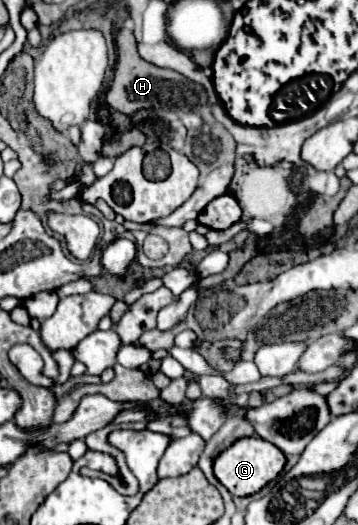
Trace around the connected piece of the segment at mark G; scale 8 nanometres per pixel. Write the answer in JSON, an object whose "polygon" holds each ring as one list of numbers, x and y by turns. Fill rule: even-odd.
{"polygon":[[252,436,252,438,236,440,230,448,226,448,226,452,222,452,214,462,214,474,230,490,230,494,252,496,260,488,264,488,270,480,274,480,282,472,284,464,286,464,286,456,282,454,282,450,278,450,274,444,258,436]]}

